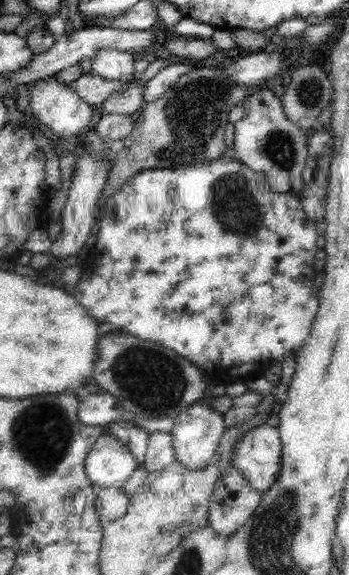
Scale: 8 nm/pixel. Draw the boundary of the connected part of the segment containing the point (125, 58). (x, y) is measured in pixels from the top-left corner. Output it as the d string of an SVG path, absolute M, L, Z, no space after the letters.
M103 47L92 56L92 73L107 80L132 78L133 54L115 47Z

